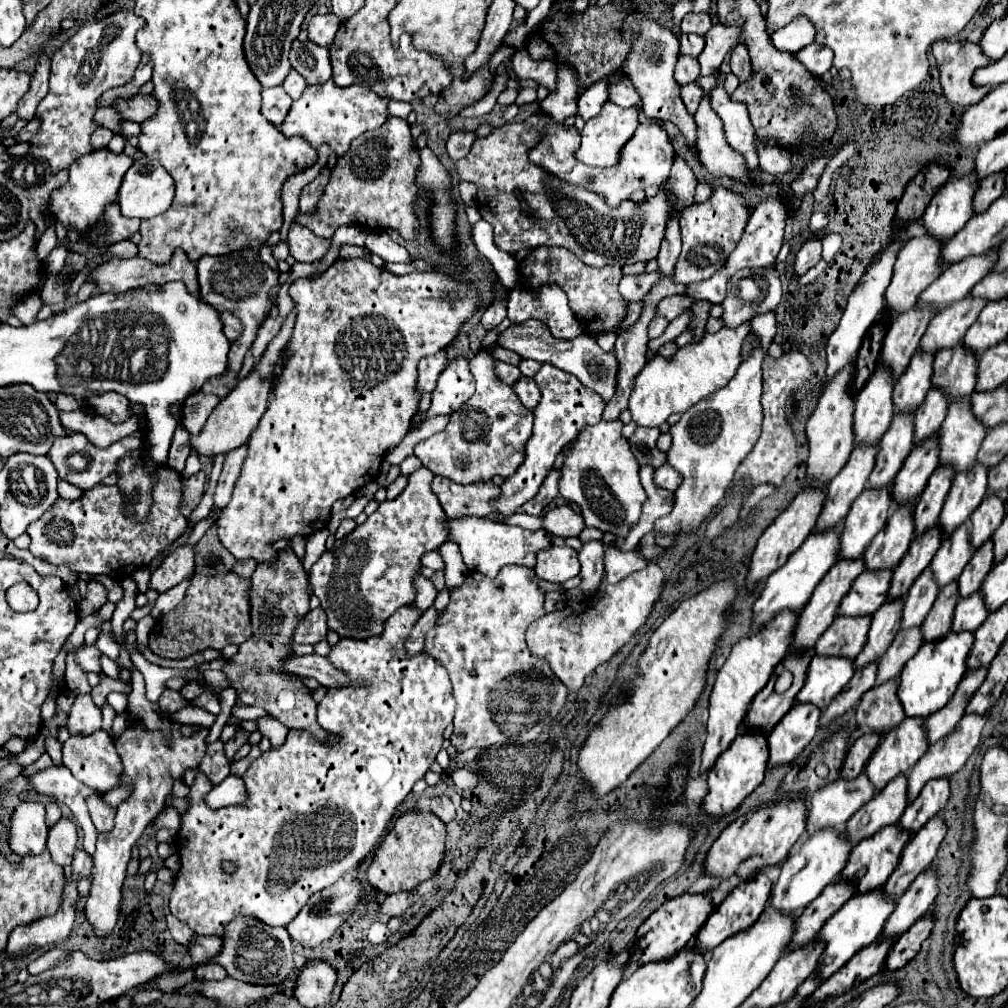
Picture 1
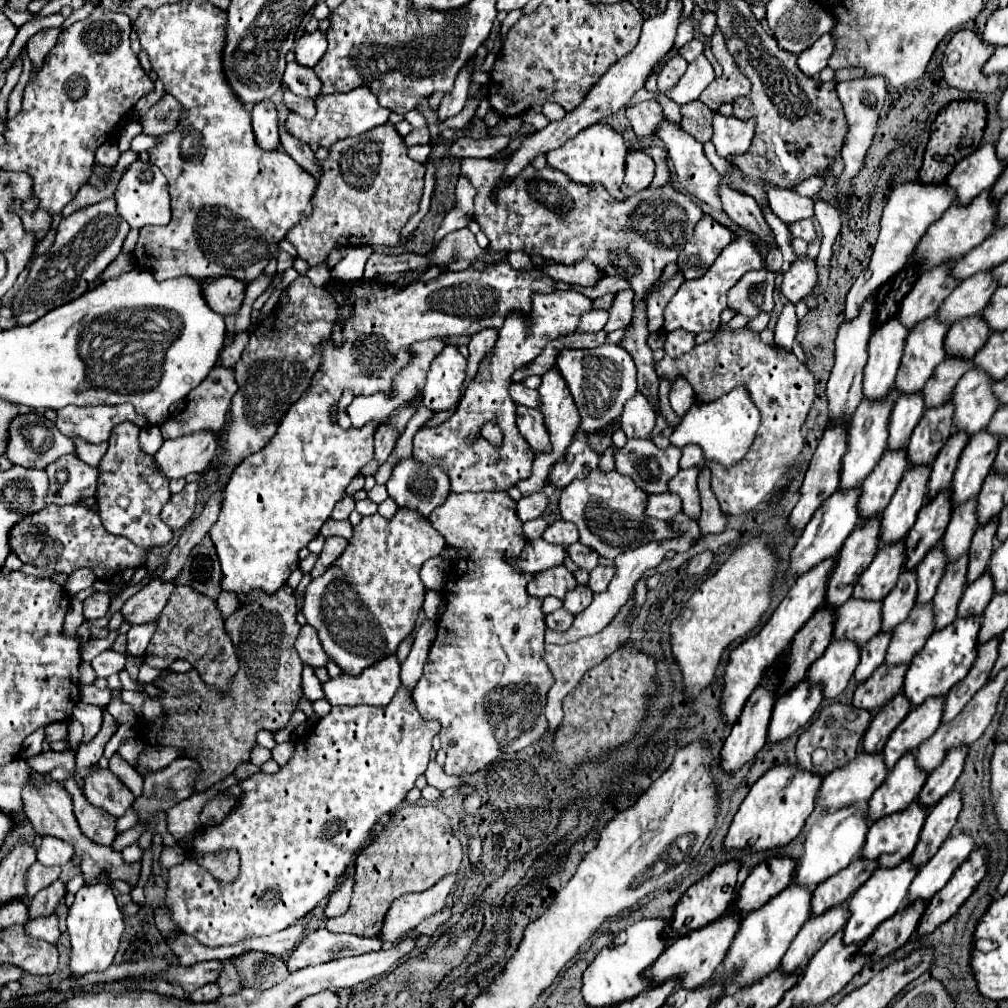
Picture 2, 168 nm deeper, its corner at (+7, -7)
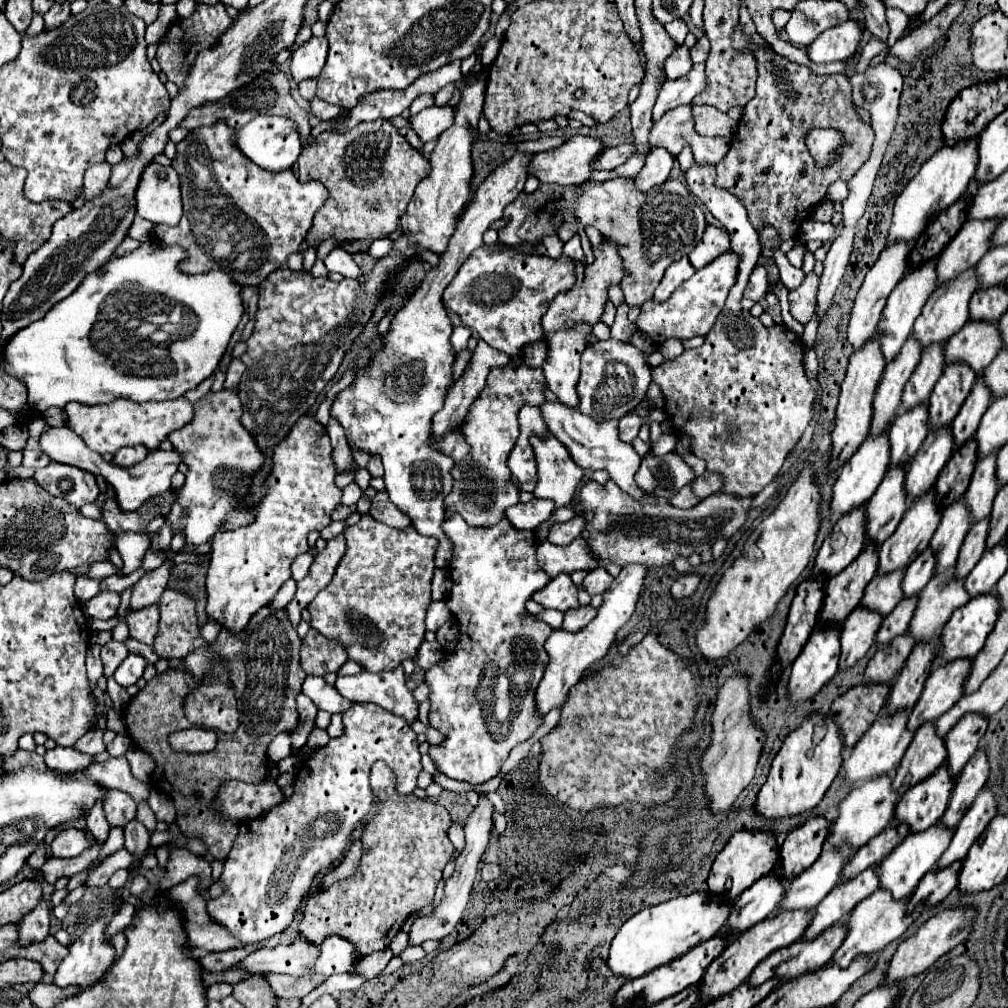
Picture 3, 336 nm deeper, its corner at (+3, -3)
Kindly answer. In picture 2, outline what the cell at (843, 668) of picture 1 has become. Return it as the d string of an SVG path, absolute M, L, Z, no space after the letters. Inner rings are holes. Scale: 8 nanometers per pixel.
M833 640L827 646L825 654L811 664L807 682L811 686L821 686L823 698L833 700L847 688L857 664L859 648L853 646L853 642Z

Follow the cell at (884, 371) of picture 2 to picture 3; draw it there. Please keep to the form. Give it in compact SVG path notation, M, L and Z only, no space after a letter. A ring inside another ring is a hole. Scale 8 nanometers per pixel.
M929 262L929 266L921 266L921 270L909 270L909 272L905 272L905 276L901 278L901 282L889 294L887 306L885 306L883 314L881 314L879 328L877 328L877 332L879 332L877 338L881 342L881 350L883 350L883 356L885 356L887 362L891 362L899 354L901 346L911 336L913 322L921 314L921 308L927 302L929 294L937 288L937 282L933 282L933 278L937 278L937 274L933 274L933 262Z

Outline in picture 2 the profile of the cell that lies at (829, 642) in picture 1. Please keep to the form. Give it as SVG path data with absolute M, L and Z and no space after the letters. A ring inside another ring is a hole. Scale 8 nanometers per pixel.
M849 598L835 610L833 640L851 640L865 646L881 626L881 602Z

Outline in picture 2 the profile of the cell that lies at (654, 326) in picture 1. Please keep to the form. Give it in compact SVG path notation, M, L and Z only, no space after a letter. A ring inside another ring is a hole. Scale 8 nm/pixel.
M675 274L665 286L655 288L649 294L649 300L647 300L647 326L649 326L651 334L661 330L661 326L663 326L663 310L669 304L669 300L675 296L675 292L677 292L677 288L681 286L683 280L685 278L681 274Z

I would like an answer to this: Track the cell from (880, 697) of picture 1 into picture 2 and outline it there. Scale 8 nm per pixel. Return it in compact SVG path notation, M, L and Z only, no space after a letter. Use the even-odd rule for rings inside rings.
M879 666L869 680L857 686L855 696L853 696L853 708L863 708L877 712L883 706L887 706L895 694L901 692L901 682L905 676L907 666Z

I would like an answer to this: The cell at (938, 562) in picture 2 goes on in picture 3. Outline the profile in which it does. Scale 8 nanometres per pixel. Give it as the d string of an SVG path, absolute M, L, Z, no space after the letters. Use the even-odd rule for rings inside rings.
M951 502L943 510L941 524L931 538L931 548L937 556L937 574L951 568L957 562L957 554L965 534L969 532L969 510L965 510L965 502Z

